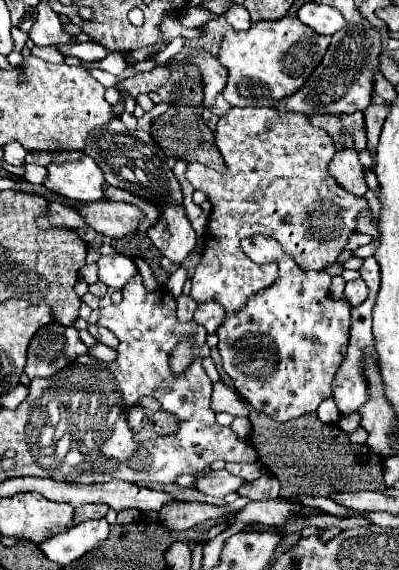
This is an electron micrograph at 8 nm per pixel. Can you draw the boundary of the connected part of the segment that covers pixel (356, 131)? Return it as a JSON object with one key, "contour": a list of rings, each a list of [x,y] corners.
{"contour":[[[355,111],[351,115],[345,115],[345,113],[343,115],[315,113],[315,115],[311,115],[311,123],[325,129],[327,133],[331,133],[337,149],[353,147],[357,151],[363,151],[365,145],[367,145],[365,123],[363,123],[363,113],[361,111]]]}

